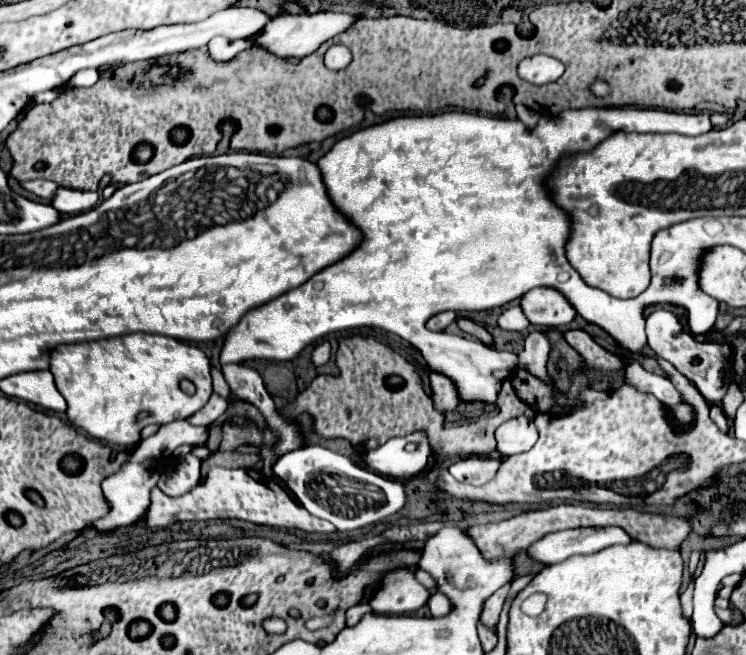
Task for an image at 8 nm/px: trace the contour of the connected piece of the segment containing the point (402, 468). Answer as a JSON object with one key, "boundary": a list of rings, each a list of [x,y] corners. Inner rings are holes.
{"boundary":[[[414,432],[406,438],[392,438],[384,446],[364,452],[362,458],[368,468],[392,476],[392,478],[414,478],[420,470],[428,466],[430,460],[430,444],[426,440],[426,434]],[[416,442],[418,448],[414,452],[406,452],[406,444]]]}

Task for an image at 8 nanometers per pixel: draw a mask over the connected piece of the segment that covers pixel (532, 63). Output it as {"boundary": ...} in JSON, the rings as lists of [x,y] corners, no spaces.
{"boundary":[[[536,54],[536,56],[524,58],[518,64],[517,72],[522,79],[541,86],[556,81],[564,70],[564,65],[560,60],[546,54]]]}

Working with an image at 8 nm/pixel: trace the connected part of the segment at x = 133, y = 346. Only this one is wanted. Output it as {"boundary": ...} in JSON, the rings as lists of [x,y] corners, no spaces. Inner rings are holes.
{"boundary":[[[142,332],[94,342],[60,344],[50,352],[50,372],[68,404],[66,416],[76,428],[108,444],[130,448],[140,442],[140,430],[144,426],[162,426],[190,418],[212,394],[210,362],[198,346]],[[182,378],[194,382],[196,392],[192,396],[180,390]],[[140,412],[148,412],[148,418],[142,422],[136,420]]]}

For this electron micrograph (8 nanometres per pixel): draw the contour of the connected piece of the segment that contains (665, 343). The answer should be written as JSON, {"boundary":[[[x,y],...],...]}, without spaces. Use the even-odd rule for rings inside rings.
{"boundary":[[[656,310],[652,312],[648,318],[646,318],[646,336],[648,336],[648,346],[658,354],[662,356],[664,360],[668,360],[670,364],[674,364],[674,368],[684,374],[698,390],[700,394],[712,402],[712,408],[710,408],[710,416],[712,420],[722,428],[726,430],[726,416],[722,412],[722,398],[728,390],[728,364],[726,364],[726,358],[722,356],[720,352],[720,346],[716,342],[696,342],[688,332],[682,330],[678,318],[668,312],[668,310]]]}

